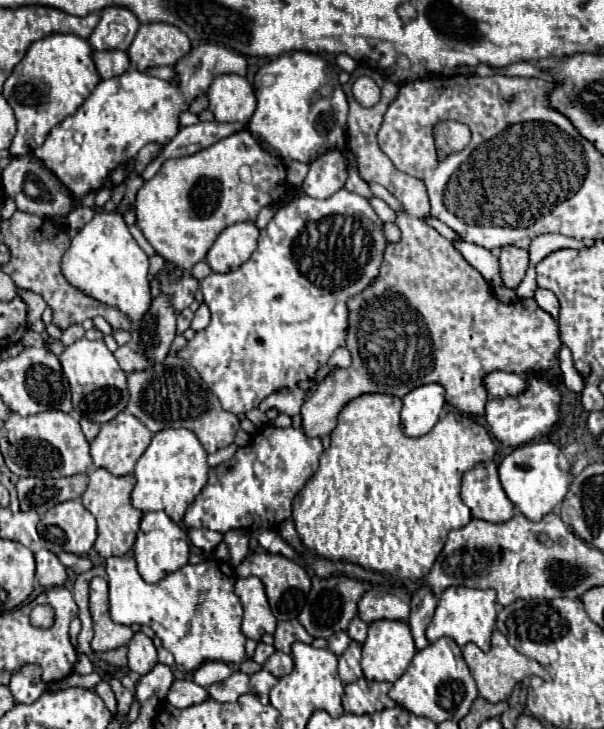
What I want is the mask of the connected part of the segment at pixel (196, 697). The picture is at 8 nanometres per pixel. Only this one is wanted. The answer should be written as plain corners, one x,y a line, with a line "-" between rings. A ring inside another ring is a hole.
175,680
165,696
165,700
175,708
187,708
187,706
199,704
207,698
209,698
207,690
191,680

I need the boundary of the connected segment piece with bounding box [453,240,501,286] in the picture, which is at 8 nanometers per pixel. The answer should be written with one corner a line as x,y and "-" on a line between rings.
453,240
453,246
455,250
459,250
459,254
463,254
463,258
481,272
481,276
493,284
493,286
499,286
501,284
501,276
499,276
499,266
497,266
497,252
489,252
481,246
475,246
475,244
469,244
465,240

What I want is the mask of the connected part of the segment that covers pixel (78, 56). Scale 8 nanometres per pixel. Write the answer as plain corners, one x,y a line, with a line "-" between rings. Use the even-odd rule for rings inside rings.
49,34
33,42
23,60
13,68
5,82
3,96
15,112
17,134
11,144
11,156
31,154
33,148
41,146
49,130
85,102
91,90
101,80
91,60
91,46
87,40
75,34

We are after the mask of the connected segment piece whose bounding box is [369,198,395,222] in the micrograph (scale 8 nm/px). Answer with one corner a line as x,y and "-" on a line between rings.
371,198
369,202
371,202
371,206
375,208
375,212
379,214
379,218
381,218
383,222
395,222
395,210
389,208
381,198

